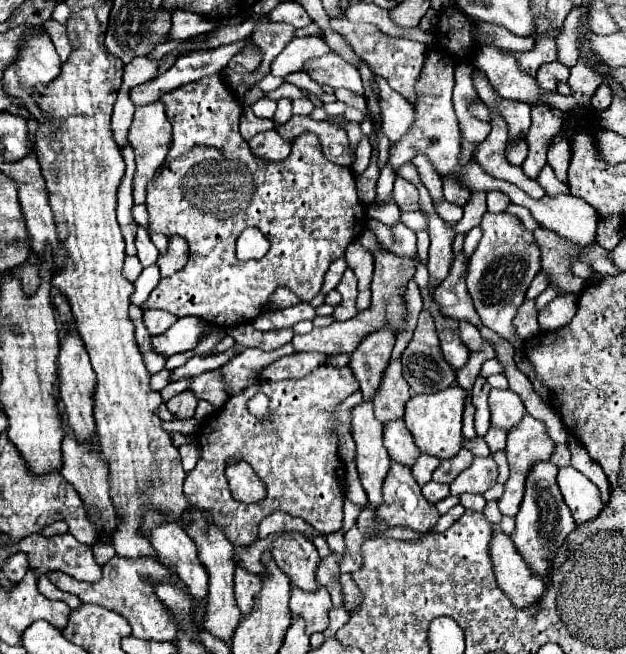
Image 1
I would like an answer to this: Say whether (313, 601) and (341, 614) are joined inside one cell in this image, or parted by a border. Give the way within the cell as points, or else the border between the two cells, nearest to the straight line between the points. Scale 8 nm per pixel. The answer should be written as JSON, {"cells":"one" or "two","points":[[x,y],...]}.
{"cells":"two","points":[[323,633],[327,629],[327,626],[329,626],[329,612],[334,607]]}

